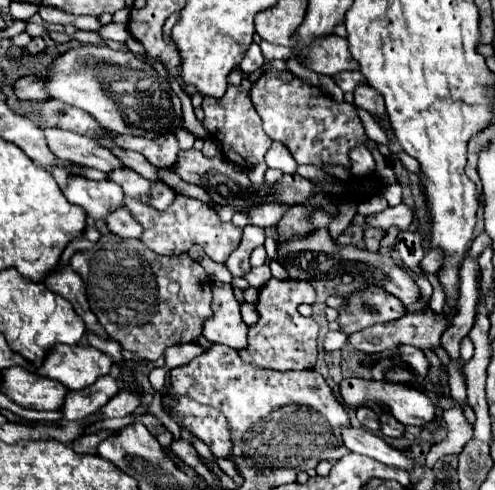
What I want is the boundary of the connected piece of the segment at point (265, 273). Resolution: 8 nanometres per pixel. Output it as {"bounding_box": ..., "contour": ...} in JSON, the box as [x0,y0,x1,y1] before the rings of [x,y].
{"bounding_box":[246,266,272,288],"contour":[[[262,266],[260,270],[256,270],[256,274],[246,274],[246,280],[250,282],[250,286],[254,286],[254,288],[262,288],[268,280],[272,278],[272,274],[270,274],[270,268],[268,266]]]}

